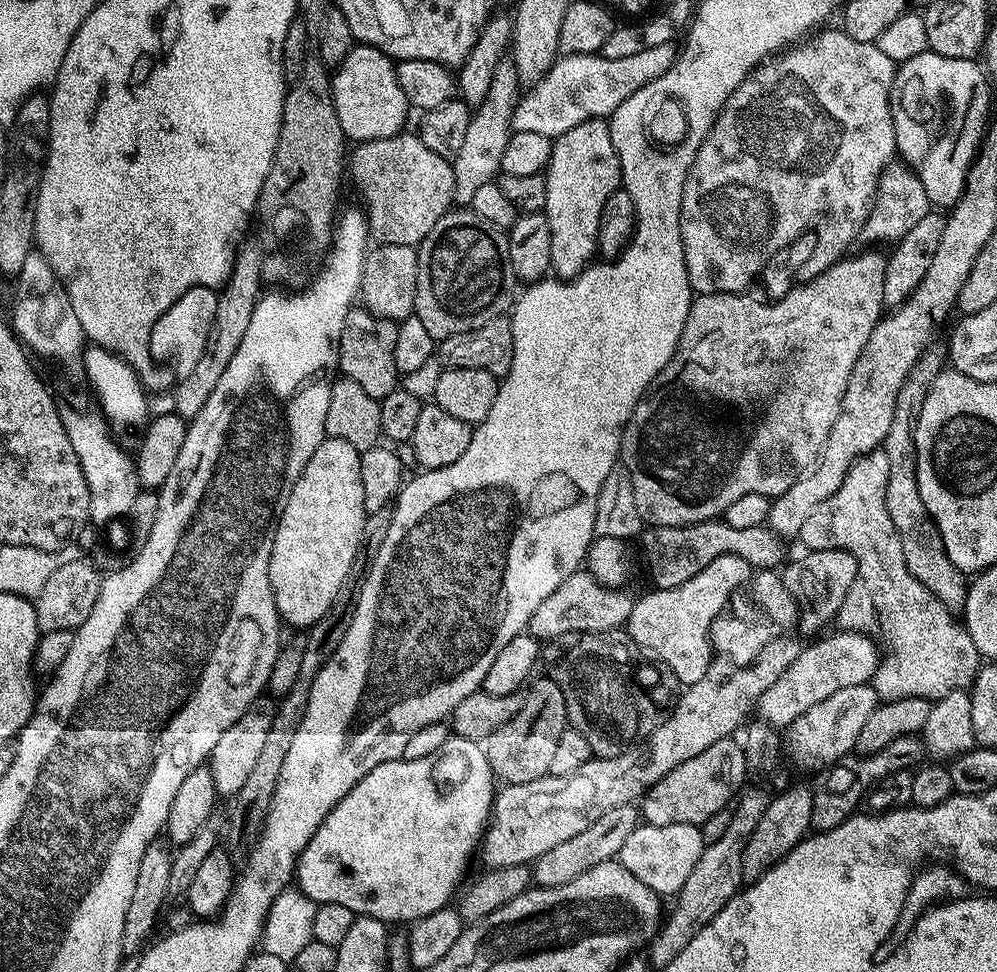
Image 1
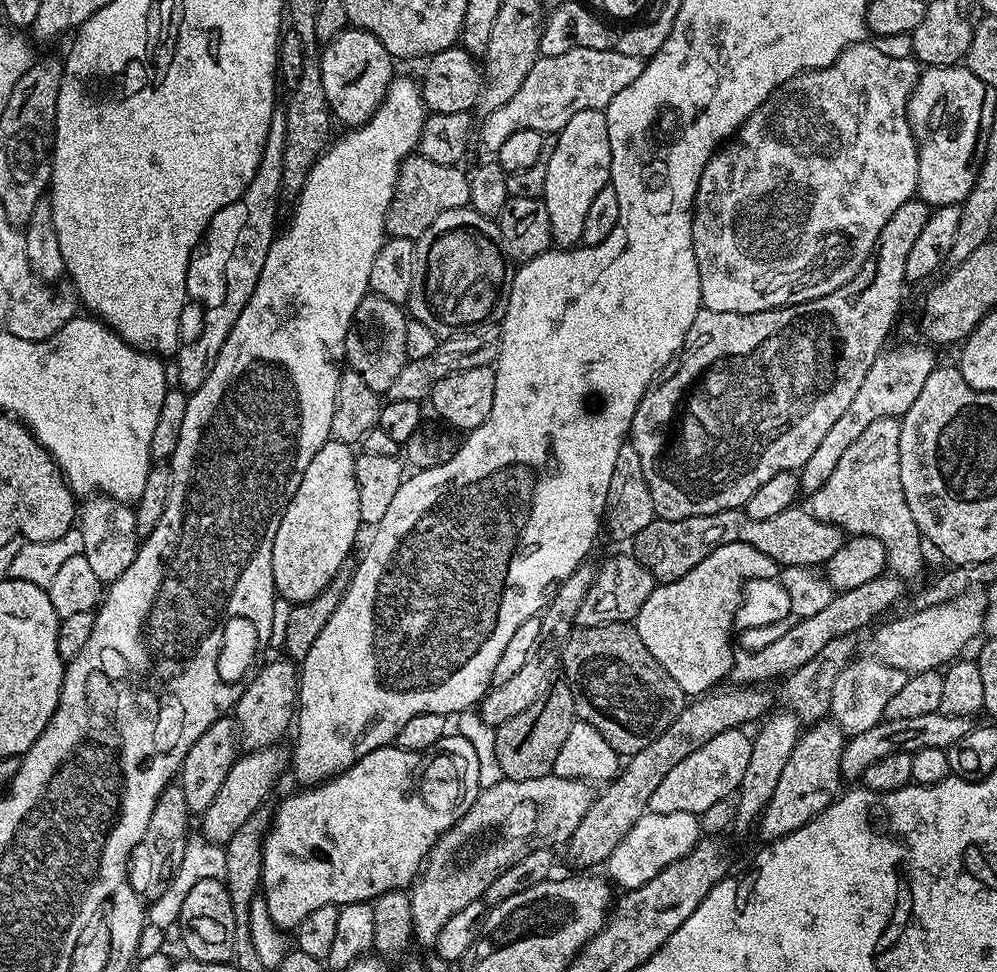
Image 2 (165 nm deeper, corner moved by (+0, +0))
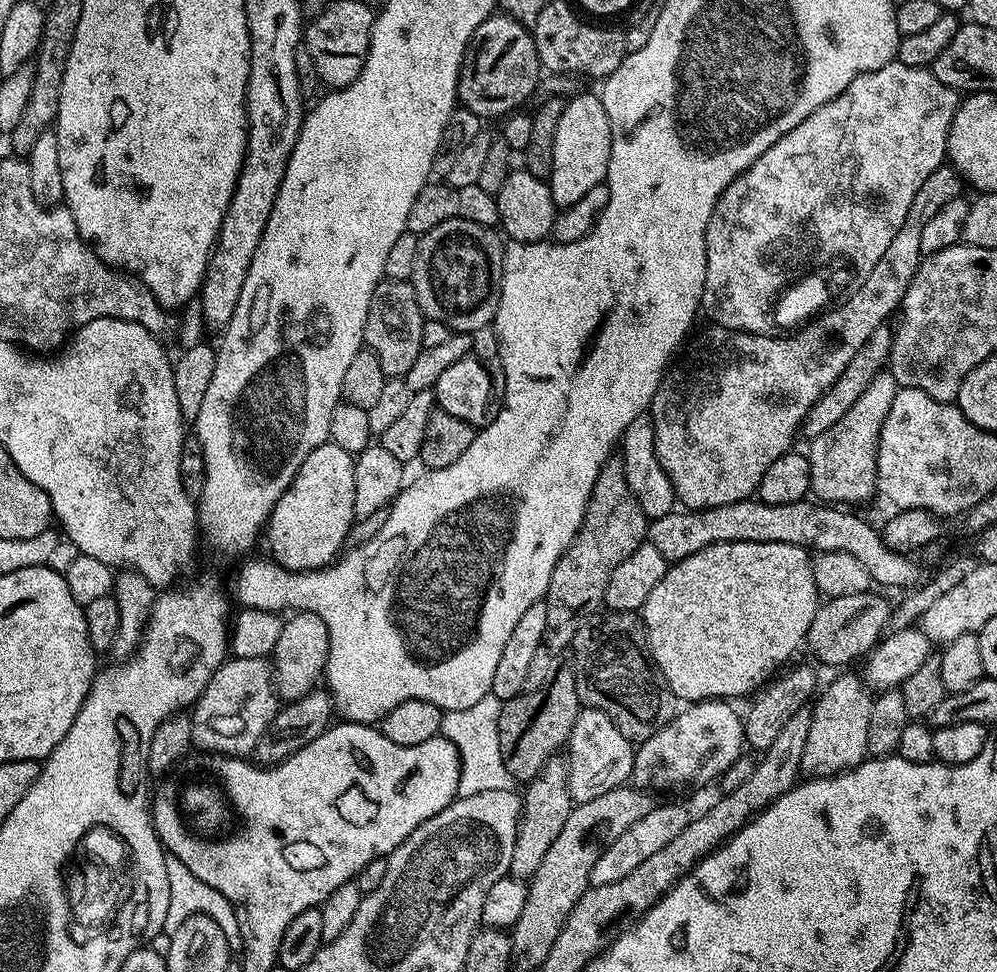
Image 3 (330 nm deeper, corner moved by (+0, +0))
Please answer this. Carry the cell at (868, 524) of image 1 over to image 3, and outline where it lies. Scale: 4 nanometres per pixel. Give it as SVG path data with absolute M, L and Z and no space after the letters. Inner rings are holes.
M884 370L874 378L865 393L851 406L838 422L834 422L829 429L811 437L812 449L807 449L806 455L810 462L810 474L812 475L812 492L821 501L833 506L856 506L863 500L871 498L878 492L877 460L880 450L880 431L890 414L890 406L894 406L894 398L898 391L896 380L891 371Z

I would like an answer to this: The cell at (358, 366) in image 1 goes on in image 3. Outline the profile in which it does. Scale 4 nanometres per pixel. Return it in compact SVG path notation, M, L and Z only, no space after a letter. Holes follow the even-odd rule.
M381 280L370 298L370 306L366 314L364 327L364 343L367 351L378 358L378 366L382 366L385 377L403 378L414 366L414 358L422 348L422 326L425 315L420 311L418 298L412 283L406 280Z

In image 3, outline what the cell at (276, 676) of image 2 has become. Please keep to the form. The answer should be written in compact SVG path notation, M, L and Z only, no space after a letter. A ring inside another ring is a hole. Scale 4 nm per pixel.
M296 610L284 620L282 632L278 637L277 645L274 646L270 655L270 669L272 671L272 686L281 701L291 702L310 694L317 687L316 679L321 679L324 663L328 660L328 631L322 618L318 618L316 612Z

